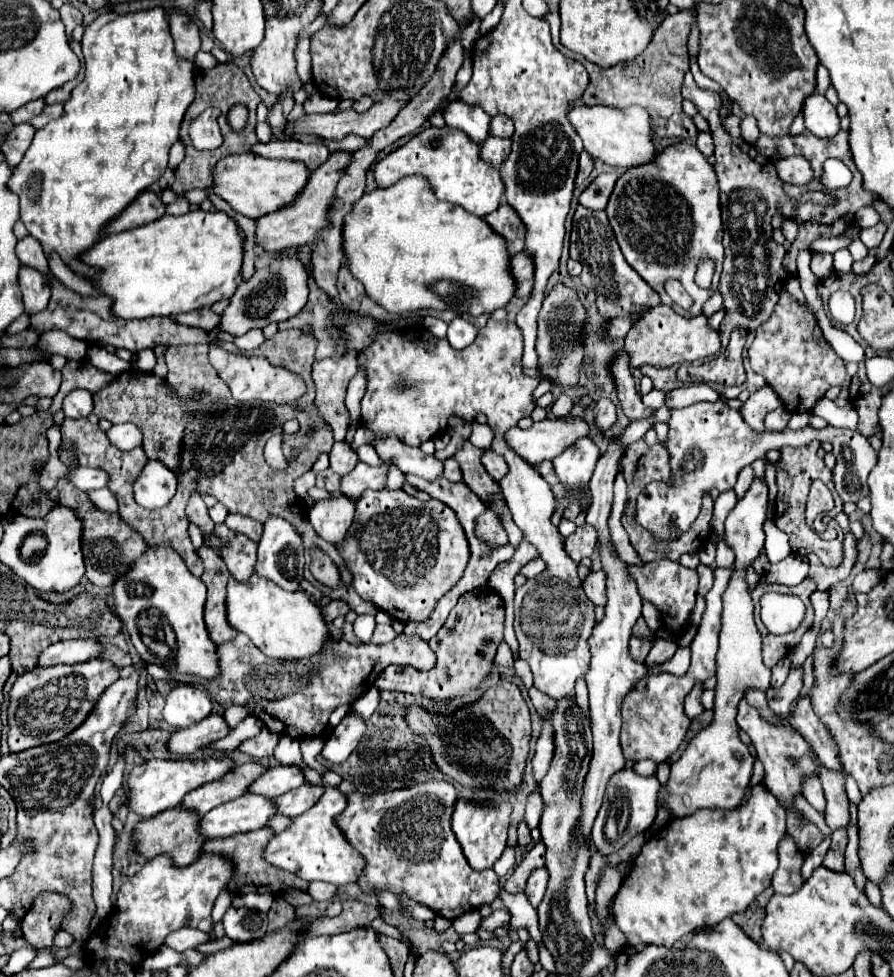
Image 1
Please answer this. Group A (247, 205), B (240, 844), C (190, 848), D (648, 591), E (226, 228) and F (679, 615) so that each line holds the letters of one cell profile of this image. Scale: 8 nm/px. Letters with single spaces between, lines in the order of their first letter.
A
B
C
D F
E

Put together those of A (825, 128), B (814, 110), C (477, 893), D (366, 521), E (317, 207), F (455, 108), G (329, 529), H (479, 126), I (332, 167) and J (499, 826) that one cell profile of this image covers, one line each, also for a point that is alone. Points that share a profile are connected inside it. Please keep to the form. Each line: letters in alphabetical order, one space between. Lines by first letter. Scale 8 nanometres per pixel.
A B
C
D
E I
F H
G
J

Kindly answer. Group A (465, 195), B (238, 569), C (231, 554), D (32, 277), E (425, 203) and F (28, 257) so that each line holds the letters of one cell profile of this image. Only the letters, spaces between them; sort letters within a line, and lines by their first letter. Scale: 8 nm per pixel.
A
B C
D
E
F

